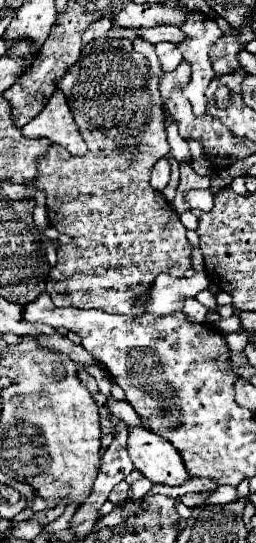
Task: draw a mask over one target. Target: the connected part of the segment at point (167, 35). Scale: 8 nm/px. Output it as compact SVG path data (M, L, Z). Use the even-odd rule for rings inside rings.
M156 26L156 28L148 28L142 32L136 32L138 36L142 36L144 40L158 44L158 42L172 42L172 44L182 44L184 42L184 32L178 26Z

